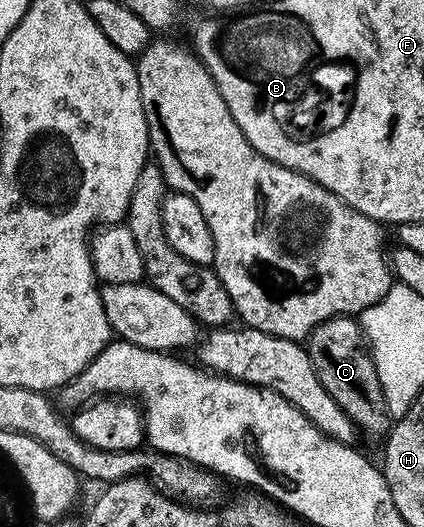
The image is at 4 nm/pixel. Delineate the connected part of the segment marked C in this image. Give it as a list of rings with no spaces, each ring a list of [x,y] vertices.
[[[348,316],[329,318],[309,333],[306,349],[316,368],[319,382],[339,407],[352,418],[357,429],[364,435],[384,436],[391,430],[392,420],[381,404],[383,394],[377,376],[377,368],[371,353],[364,352],[364,336],[359,326]]]

